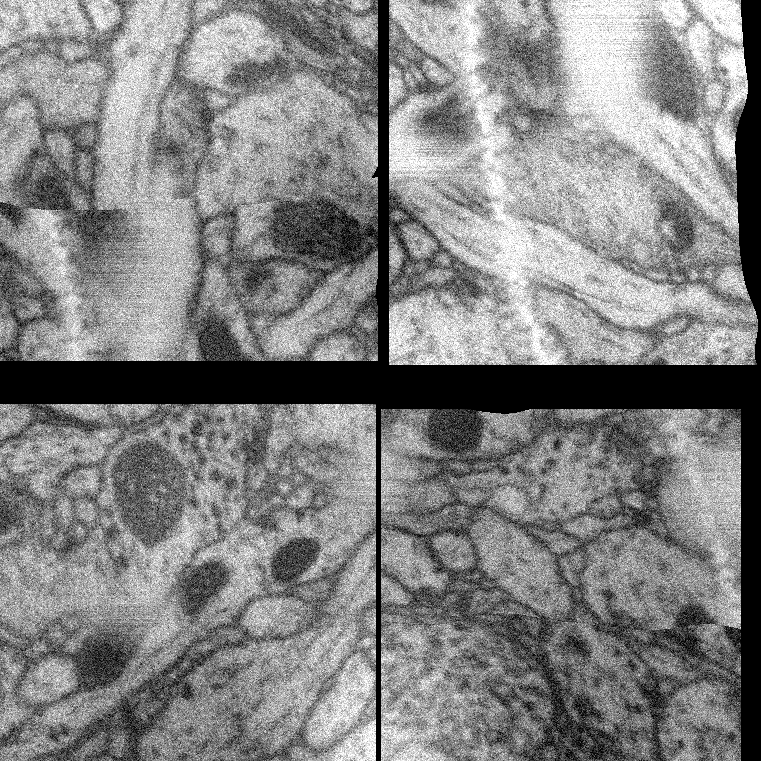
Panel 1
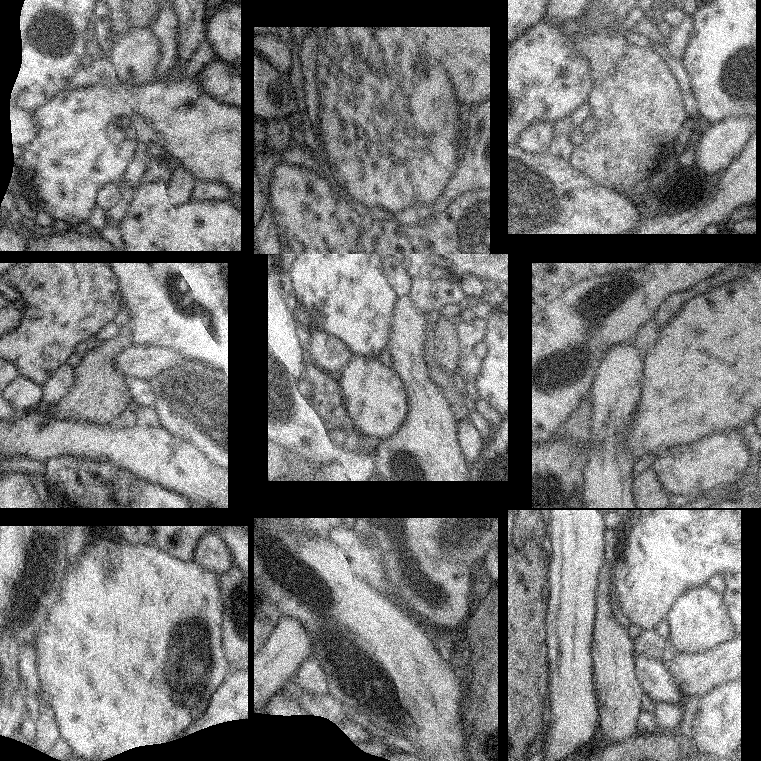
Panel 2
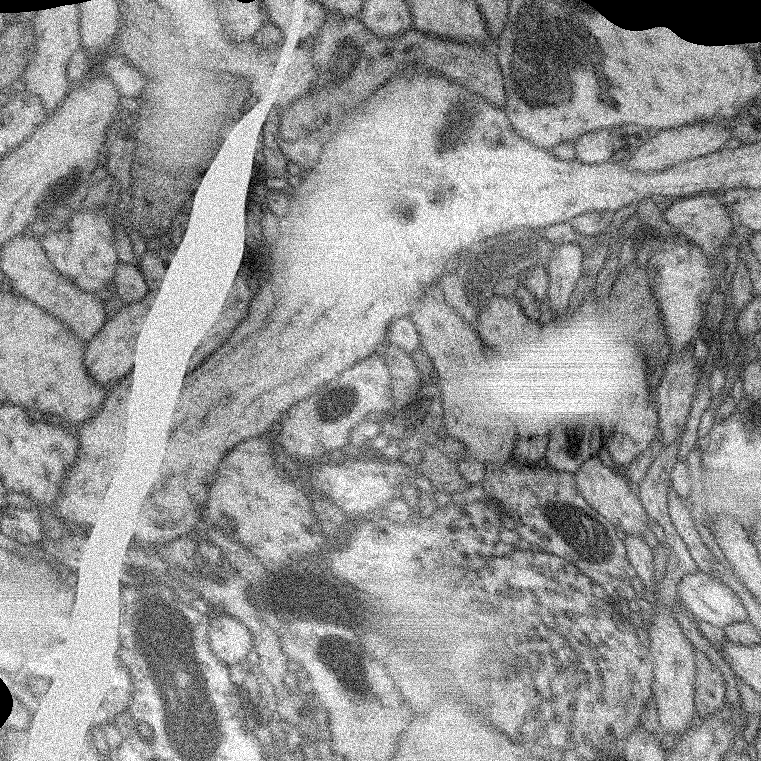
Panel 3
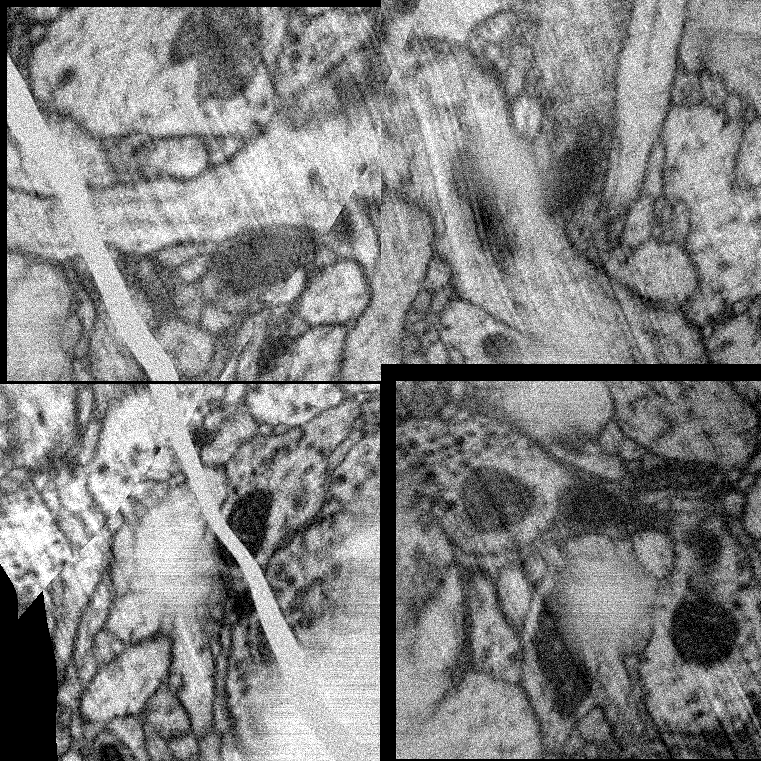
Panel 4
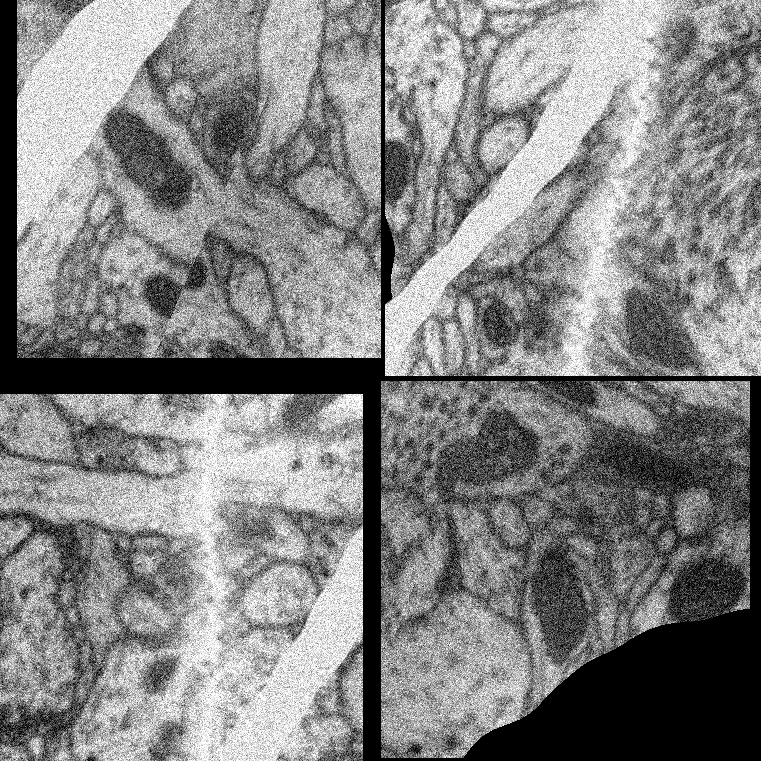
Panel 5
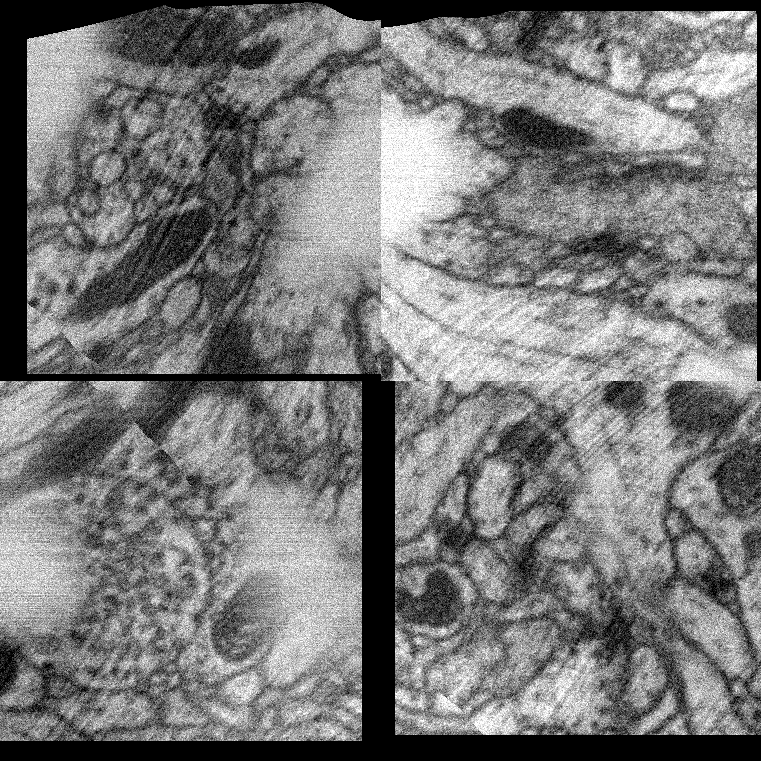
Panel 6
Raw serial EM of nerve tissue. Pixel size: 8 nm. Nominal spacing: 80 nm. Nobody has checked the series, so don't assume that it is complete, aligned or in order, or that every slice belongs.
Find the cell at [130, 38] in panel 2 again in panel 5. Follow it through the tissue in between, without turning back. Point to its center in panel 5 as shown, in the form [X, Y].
[461, 183]

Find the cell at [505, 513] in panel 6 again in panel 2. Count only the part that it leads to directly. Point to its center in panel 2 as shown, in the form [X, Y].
[376, 399]

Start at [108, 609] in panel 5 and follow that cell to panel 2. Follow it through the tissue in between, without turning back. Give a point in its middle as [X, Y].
[99, 395]

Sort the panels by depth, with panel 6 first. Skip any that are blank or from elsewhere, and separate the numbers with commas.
6, 3, 4, 5, 1, 2

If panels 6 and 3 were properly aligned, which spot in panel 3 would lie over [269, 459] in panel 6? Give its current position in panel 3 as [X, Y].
[426, 517]

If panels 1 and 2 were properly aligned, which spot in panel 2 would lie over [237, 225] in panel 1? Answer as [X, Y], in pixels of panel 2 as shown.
[202, 565]

